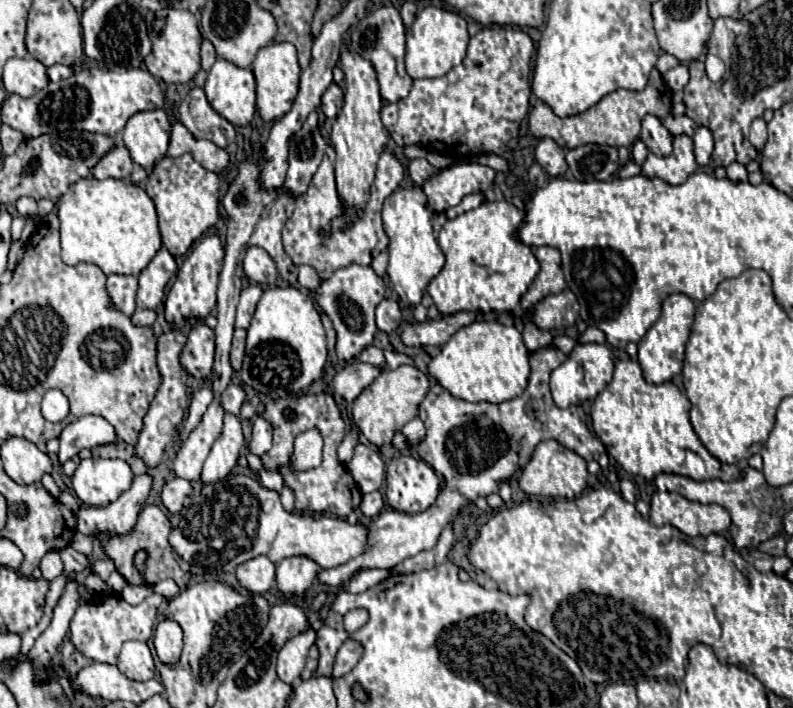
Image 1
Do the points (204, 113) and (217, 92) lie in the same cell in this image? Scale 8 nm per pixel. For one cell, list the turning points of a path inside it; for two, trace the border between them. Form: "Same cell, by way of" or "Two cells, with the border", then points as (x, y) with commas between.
Two cells, with the border (203, 87), (210, 106), (222, 118), (226, 118), (230, 124), (239, 129)

